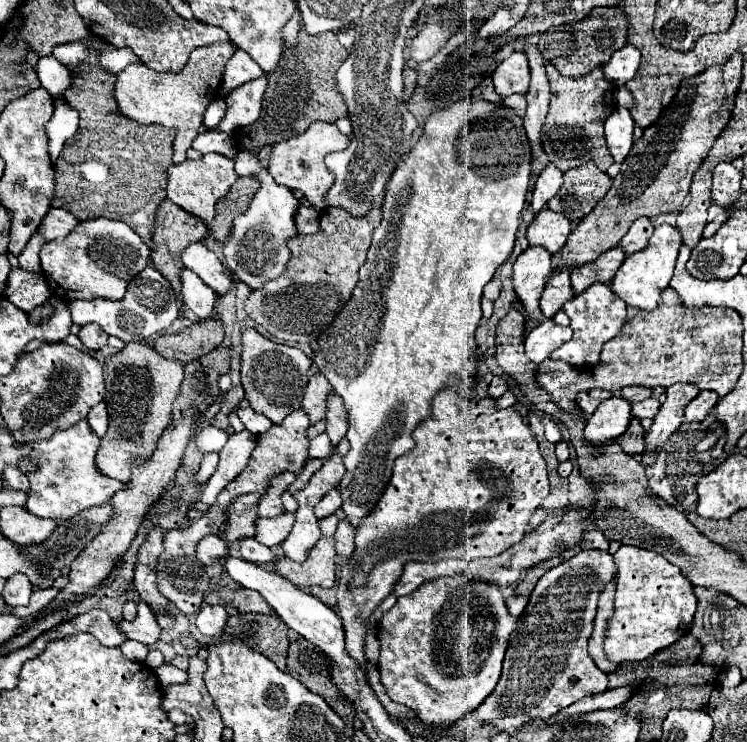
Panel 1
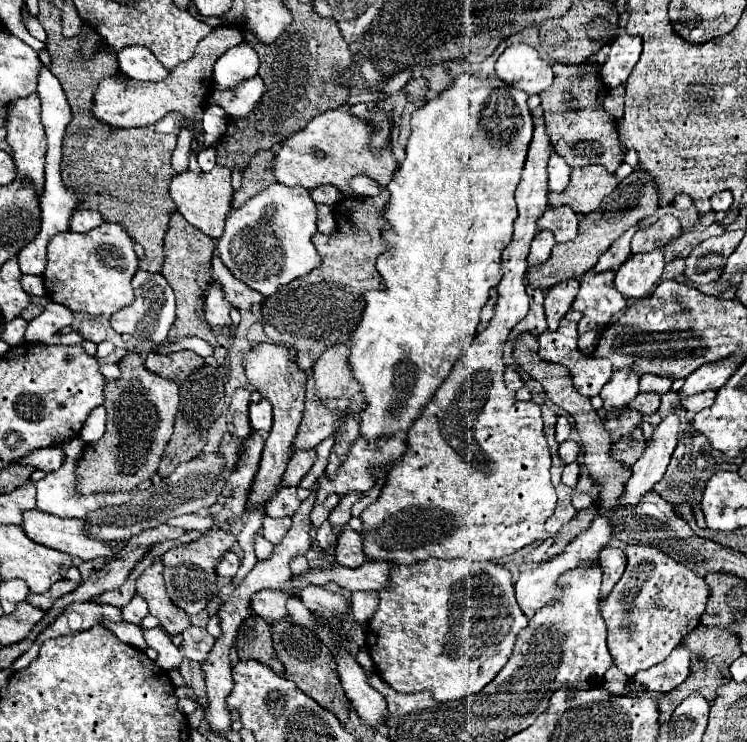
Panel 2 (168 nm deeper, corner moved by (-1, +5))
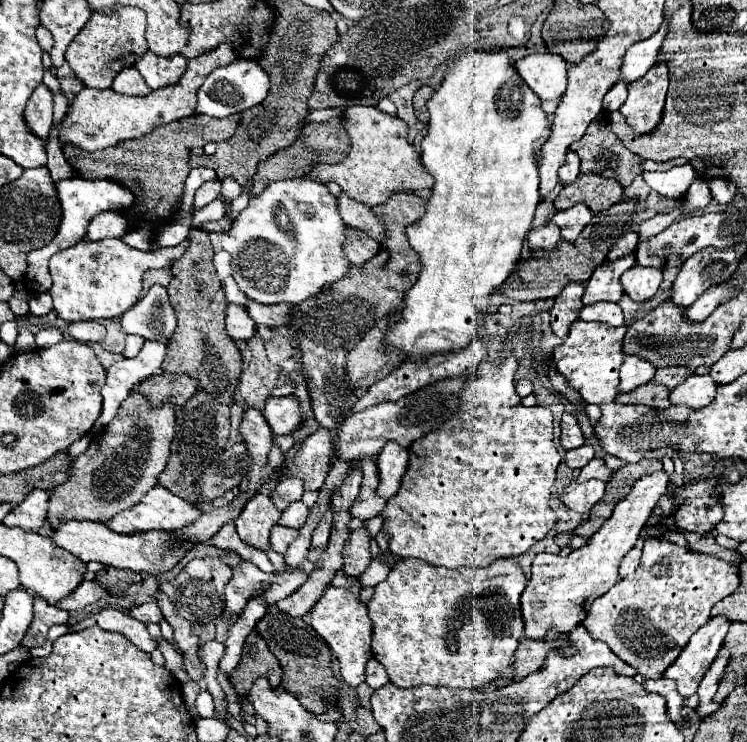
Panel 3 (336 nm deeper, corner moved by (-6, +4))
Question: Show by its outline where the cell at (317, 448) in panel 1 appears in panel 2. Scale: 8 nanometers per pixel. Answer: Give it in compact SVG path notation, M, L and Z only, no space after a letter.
M297 450L287 464L285 476L279 486L297 486L299 480L311 470L313 462L315 462L315 450Z

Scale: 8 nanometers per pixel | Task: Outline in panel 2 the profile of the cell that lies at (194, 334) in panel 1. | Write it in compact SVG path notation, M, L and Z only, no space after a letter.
M179 350L179 352L169 352L169 354L161 354L161 352L149 352L145 358L147 370L157 372L165 378L171 378L175 382L183 382L187 380L187 376L205 362L203 356L191 352L191 350Z

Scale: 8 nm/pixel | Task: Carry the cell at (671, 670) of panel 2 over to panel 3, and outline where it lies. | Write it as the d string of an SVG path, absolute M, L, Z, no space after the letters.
M724 615L710 617L704 627L692 635L688 647L684 647L680 657L664 671L664 677L678 683L678 693L682 697L690 697L698 691L700 679L706 675L718 649L722 647L728 627L730 621Z

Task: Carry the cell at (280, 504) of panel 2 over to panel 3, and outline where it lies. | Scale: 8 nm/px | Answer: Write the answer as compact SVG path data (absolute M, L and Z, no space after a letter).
M296 501L296 503L292 503L292 505L282 513L282 517L280 517L278 523L280 523L280 525L286 525L286 527L292 527L292 529L300 529L300 527L304 525L308 513L310 513L310 509L308 509L302 501Z

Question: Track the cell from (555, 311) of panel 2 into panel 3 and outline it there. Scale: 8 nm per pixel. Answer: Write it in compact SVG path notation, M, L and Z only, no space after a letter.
M570 283L562 289L562 293L556 297L556 303L550 311L550 327L554 331L554 335L558 337L566 337L570 323L578 319L582 305L582 293L584 293L584 285L582 283Z

